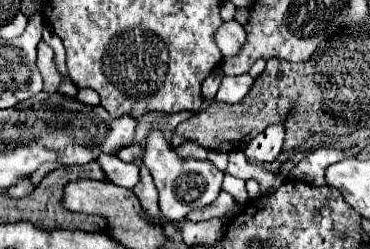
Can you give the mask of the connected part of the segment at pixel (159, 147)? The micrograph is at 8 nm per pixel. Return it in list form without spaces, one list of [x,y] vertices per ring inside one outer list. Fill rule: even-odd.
[[[160,131],[150,133],[142,159],[144,159],[144,165],[148,167],[148,171],[152,173],[156,187],[158,187],[160,213],[168,221],[184,219],[192,209],[210,205],[210,201],[214,201],[220,193],[224,173],[218,171],[216,167],[210,167],[210,161],[178,159],[178,155],[174,155],[174,147],[164,139],[164,135]]]

